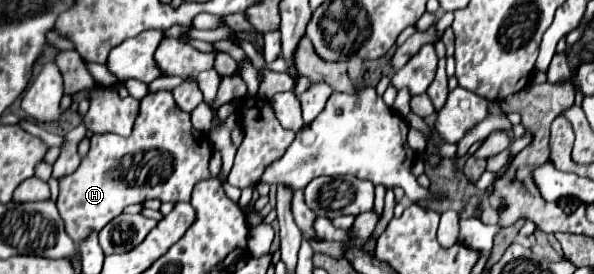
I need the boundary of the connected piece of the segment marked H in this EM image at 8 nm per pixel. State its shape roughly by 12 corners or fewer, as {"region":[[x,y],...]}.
{"region":[[171,91],[59,179],[79,247],[127,205],[191,201],[213,147]]}

